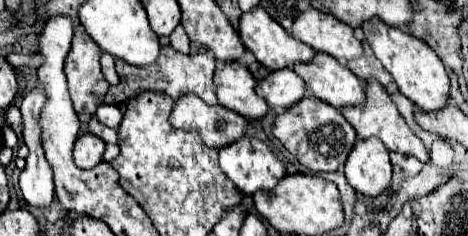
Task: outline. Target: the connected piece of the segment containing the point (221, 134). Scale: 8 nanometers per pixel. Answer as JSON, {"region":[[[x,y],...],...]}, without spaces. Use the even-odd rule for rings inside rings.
{"region":[[[183,94],[169,114],[169,122],[175,128],[197,130],[209,148],[223,148],[245,134],[247,120],[223,106],[209,106],[195,94]]]}

